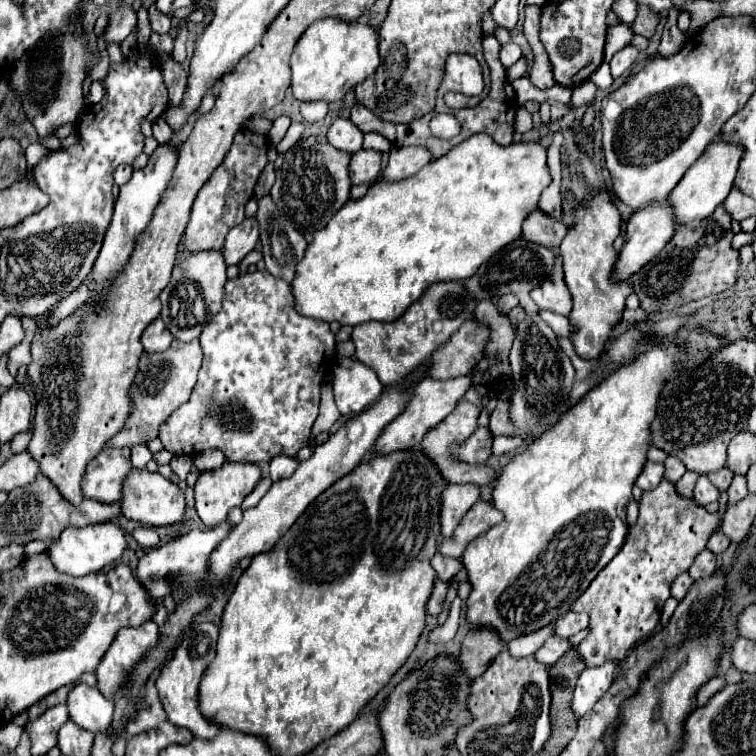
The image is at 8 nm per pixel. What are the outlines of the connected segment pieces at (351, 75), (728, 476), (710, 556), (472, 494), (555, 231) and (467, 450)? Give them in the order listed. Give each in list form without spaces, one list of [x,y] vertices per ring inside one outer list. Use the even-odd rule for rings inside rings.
[[[340,19],[316,21],[298,41],[292,59],[292,95],[302,101],[340,101],[352,87],[368,79],[378,67],[378,31],[362,23],[344,23]]]
[[[724,467],[724,469],[716,471],[716,473],[710,473],[708,477],[710,477],[710,481],[712,481],[720,491],[726,491],[726,489],[728,489],[728,485],[732,483],[732,477],[734,477],[734,475],[732,475],[732,471],[730,471],[730,469],[726,469],[726,467]]]
[[[704,549],[696,557],[696,561],[692,563],[692,567],[688,569],[688,573],[690,573],[692,579],[702,579],[704,575],[712,575],[714,571],[716,571],[716,555],[712,551],[708,551],[708,549]]]
[[[448,485],[440,501],[440,525],[442,535],[450,537],[464,517],[464,513],[480,501],[480,489],[476,485]]]
[[[540,209],[532,211],[532,215],[528,215],[528,219],[524,221],[524,227],[522,227],[524,239],[550,247],[554,251],[558,249],[558,245],[566,233],[568,233],[568,227],[562,221],[548,217]]]
[[[476,427],[474,435],[470,435],[462,445],[452,445],[452,457],[462,463],[486,463],[492,455],[492,439],[494,435],[486,427]]]

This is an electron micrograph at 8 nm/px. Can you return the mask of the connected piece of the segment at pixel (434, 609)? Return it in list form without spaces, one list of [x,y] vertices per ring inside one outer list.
[[[436,579],[434,581],[434,591],[430,593],[430,599],[428,599],[428,605],[426,605],[426,611],[430,613],[430,615],[438,615],[440,611],[442,611],[442,605],[444,605],[444,597],[446,597],[446,583],[444,581],[440,581],[440,579]]]

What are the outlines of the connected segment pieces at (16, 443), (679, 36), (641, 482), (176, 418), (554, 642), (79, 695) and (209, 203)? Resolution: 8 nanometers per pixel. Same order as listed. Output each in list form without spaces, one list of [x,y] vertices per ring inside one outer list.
[[[33,414],[30,419],[31,427],[27,431],[16,435],[16,437],[14,437],[14,439],[12,439],[12,441],[10,442],[10,446],[13,454],[21,453],[23,450],[27,449],[28,443],[32,438],[32,433],[34,430],[34,417],[35,416]]]
[[[670,13],[668,19],[666,19],[666,25],[664,25],[664,35],[662,35],[662,41],[658,45],[658,53],[668,57],[668,55],[674,55],[676,51],[680,51],[680,47],[684,47],[684,33],[676,27],[676,17],[678,13]]]
[[[648,461],[642,469],[642,473],[638,475],[636,479],[636,485],[642,489],[642,491],[648,491],[648,489],[654,489],[660,481],[662,481],[662,475],[664,475],[664,465],[662,463],[652,463]]]
[[[264,269],[228,279],[222,309],[204,325],[200,343],[204,361],[196,387],[190,399],[160,425],[158,439],[164,449],[174,455],[196,455],[206,449],[220,449],[228,461],[244,463],[272,461],[276,455],[296,457],[312,439],[312,425],[320,407],[320,383],[330,365],[328,353],[336,351],[330,325],[296,313],[290,285]]]
[[[552,635],[552,637],[548,637],[546,643],[534,653],[534,657],[536,657],[540,663],[544,663],[544,665],[550,667],[550,665],[556,663],[570,647],[572,647],[572,645],[570,645],[568,639],[562,639],[562,637],[558,637],[558,635]]]
[[[78,683],[72,687],[72,691],[68,691],[66,707],[70,719],[92,733],[106,731],[114,715],[114,703],[100,695],[96,687],[90,687],[86,683]]]
[[[248,129],[238,131],[226,161],[212,173],[212,177],[204,183],[204,187],[200,189],[194,201],[192,217],[184,231],[184,241],[182,241],[184,251],[198,253],[204,249],[220,249],[224,243],[224,235],[234,225],[244,221],[244,205],[252,199],[256,181],[268,163],[266,151],[268,151],[268,139],[264,135]]]

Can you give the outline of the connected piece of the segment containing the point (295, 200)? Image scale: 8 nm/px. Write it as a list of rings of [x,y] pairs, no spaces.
[[[310,135],[300,139],[284,153],[270,197],[300,233],[314,233],[322,229],[328,219],[350,199],[352,181],[348,175],[348,163],[350,155],[346,151],[336,151],[328,143],[326,135]]]

